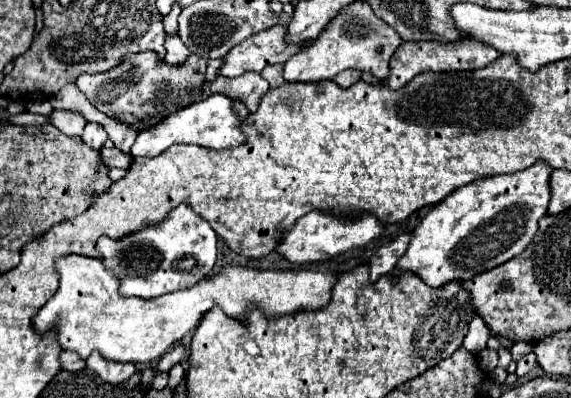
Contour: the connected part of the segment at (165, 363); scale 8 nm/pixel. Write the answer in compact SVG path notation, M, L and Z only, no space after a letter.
M177 344L173 350L169 350L169 352L159 360L157 370L159 370L159 372L169 372L169 368L171 368L173 364L181 362L183 356L185 356L185 346L183 346L183 344Z

